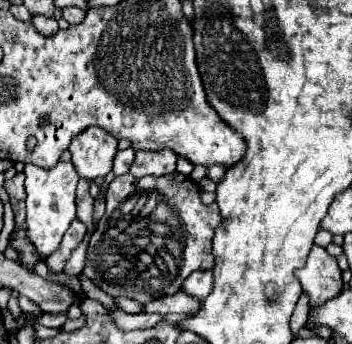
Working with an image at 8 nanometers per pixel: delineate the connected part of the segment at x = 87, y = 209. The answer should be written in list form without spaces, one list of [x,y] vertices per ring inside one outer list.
[[[80,179],[76,190],[77,218],[87,226],[87,234],[93,234],[93,211],[94,199],[89,194],[89,182]]]

